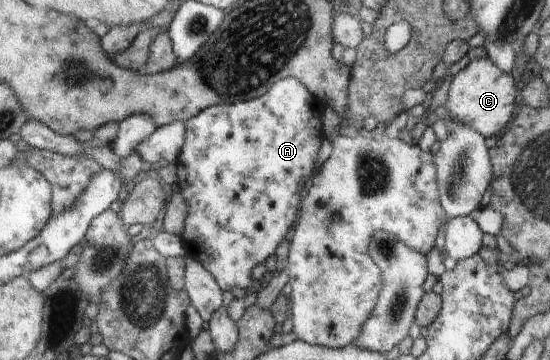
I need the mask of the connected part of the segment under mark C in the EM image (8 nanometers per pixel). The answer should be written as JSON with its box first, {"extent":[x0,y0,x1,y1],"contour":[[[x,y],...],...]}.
{"extent":[446,56,516,138],"contour":[[[488,56],[470,60],[468,65],[458,72],[449,86],[446,119],[458,120],[470,124],[485,138],[498,137],[514,113],[516,103],[516,81],[512,73],[502,71]]]}

